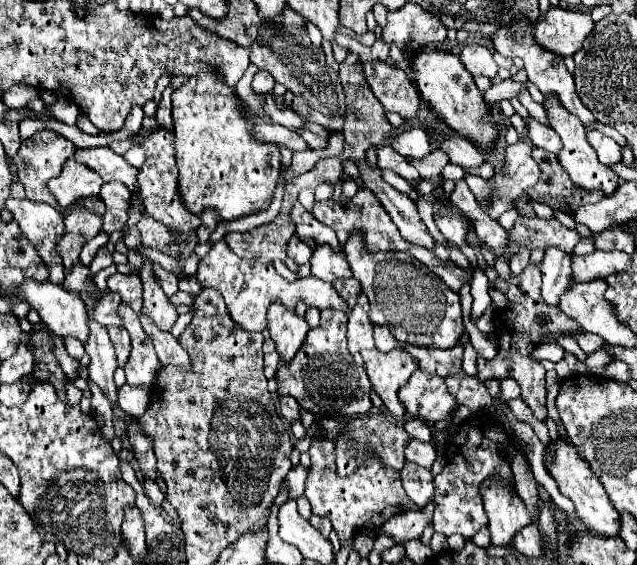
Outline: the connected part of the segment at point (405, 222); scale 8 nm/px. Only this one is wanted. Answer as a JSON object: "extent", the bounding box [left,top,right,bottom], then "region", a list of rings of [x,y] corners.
{"extent":[357,157,435,251],"region":[[[365,157],[357,161],[357,167],[359,167],[359,179],[363,181],[363,187],[373,191],[373,195],[381,201],[381,205],[391,215],[393,223],[399,227],[403,239],[413,245],[421,245],[421,247],[427,247],[429,251],[433,251],[435,241],[429,235],[425,223],[421,221],[419,211],[415,207],[415,203],[409,199],[409,195],[399,193],[389,183],[385,183],[381,169],[377,169],[377,167],[371,169],[367,165]]]}

